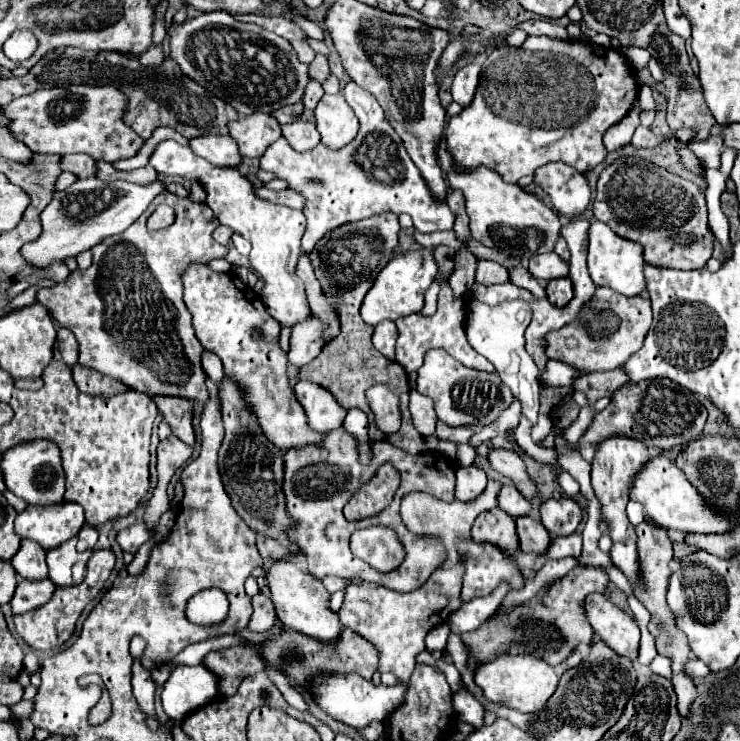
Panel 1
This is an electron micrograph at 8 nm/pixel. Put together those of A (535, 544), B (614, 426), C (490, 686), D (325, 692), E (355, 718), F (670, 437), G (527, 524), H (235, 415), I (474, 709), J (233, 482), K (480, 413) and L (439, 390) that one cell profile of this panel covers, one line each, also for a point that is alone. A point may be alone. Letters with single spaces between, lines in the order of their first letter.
A G
B F
C
D E
H J
I
K L

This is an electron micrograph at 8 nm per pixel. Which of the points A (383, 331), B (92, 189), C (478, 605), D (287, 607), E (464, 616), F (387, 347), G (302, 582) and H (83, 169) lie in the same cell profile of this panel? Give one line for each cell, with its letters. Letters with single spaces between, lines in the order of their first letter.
A F
B
C E
D G
H

